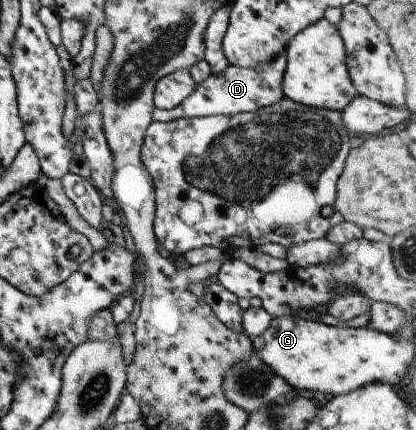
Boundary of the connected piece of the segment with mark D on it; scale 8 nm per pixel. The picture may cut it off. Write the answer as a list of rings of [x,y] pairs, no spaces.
[[[279,53],[267,64],[254,69],[229,65],[221,74],[209,75],[207,79],[196,84],[192,93],[175,108],[154,108],[151,113],[153,121],[171,122],[180,118],[206,117],[209,115],[231,116],[239,113],[255,112],[258,108],[277,102],[282,94],[282,78],[286,67],[286,58]]]

